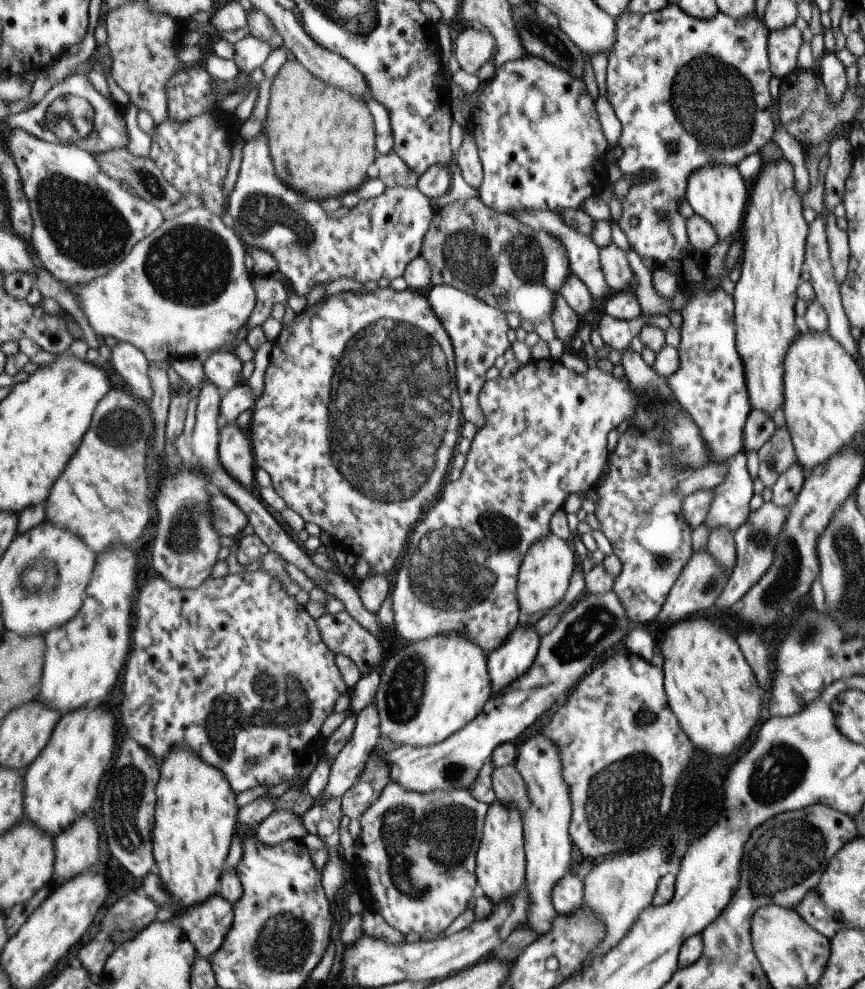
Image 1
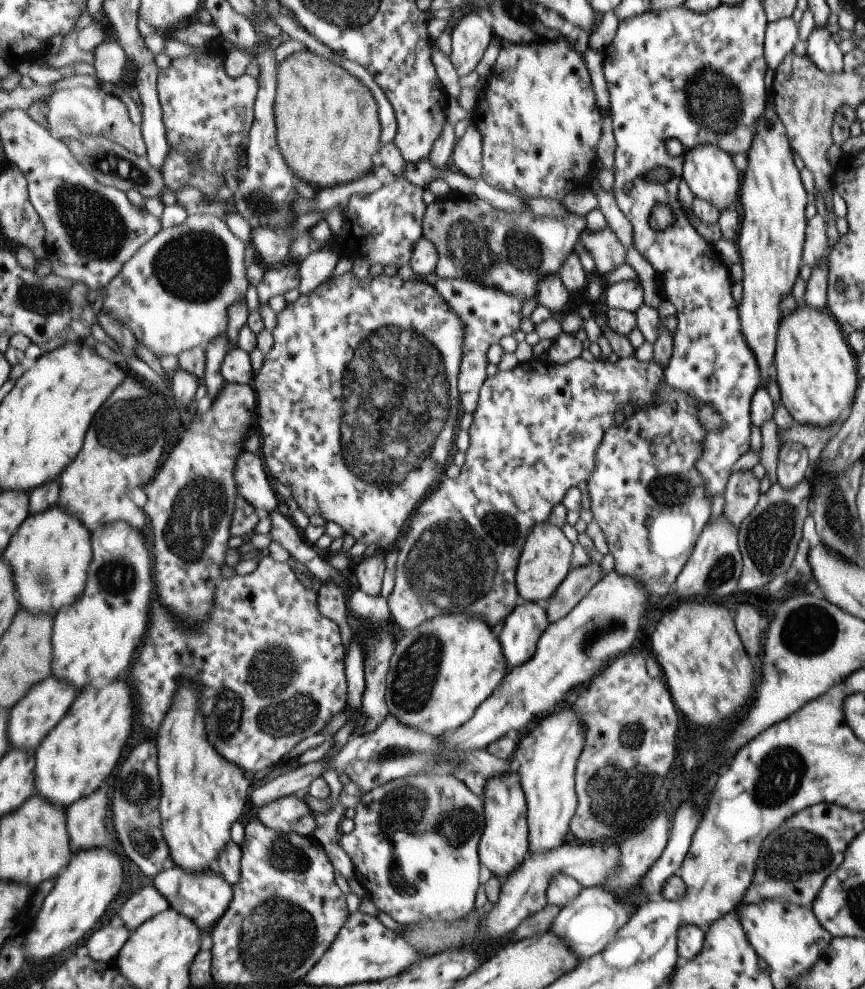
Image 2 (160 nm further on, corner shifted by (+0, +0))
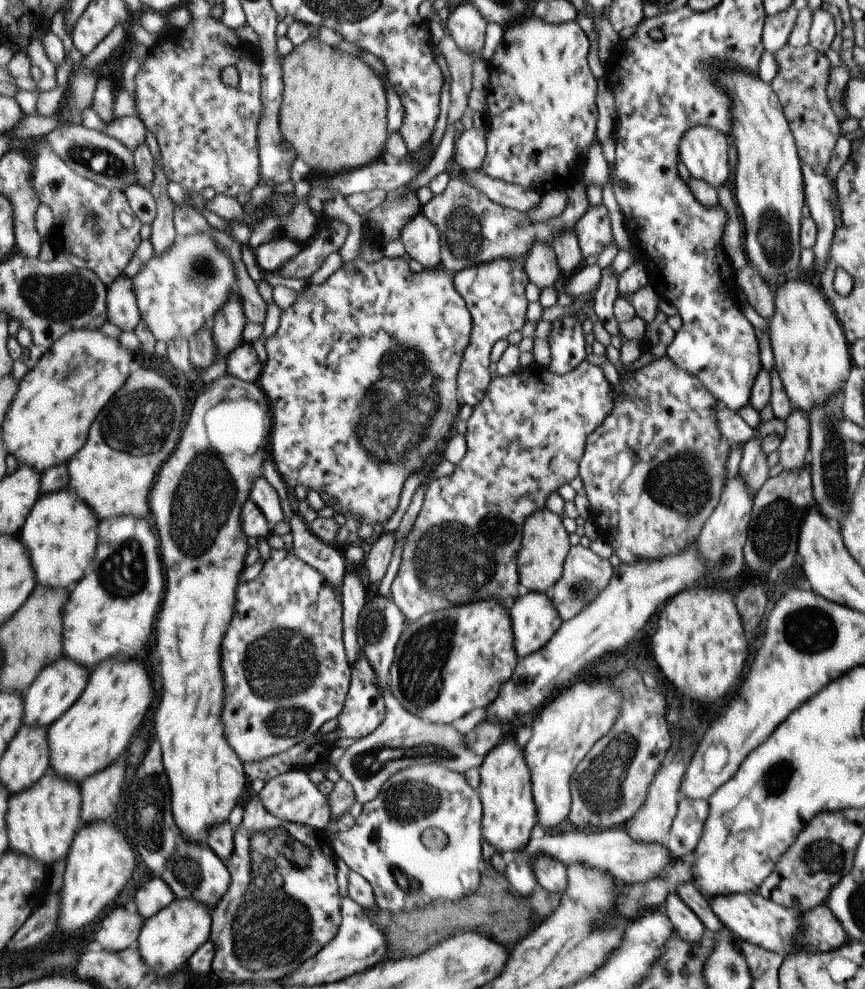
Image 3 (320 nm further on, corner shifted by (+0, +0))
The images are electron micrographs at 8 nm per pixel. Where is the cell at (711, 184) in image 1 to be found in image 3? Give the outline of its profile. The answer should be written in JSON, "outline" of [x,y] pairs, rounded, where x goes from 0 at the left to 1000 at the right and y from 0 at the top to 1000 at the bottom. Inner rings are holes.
{"outline":[[[799,127],[785,142],[784,160],[799,180],[813,183],[825,191],[840,185],[842,139],[817,127]]]}

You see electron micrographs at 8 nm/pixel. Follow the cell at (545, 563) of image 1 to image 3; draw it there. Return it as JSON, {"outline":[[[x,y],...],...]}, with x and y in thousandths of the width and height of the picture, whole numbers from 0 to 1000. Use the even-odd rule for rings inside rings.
{"outline":[[[630,512],[612,520],[605,528],[603,546],[598,560],[600,592],[608,595],[612,600],[634,601],[637,593],[649,584],[651,568],[658,554],[657,541],[650,532],[650,524],[635,518]]]}

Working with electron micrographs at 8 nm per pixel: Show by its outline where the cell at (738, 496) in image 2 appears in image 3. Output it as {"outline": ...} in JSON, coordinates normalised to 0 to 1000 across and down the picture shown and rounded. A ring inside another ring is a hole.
{"outline":[[[868,443],[859,449],[852,481],[861,487],[864,497],[868,502],[873,501],[873,497],[880,493],[882,487],[888,483],[889,475],[887,469],[884,469],[884,463],[877,443]]]}

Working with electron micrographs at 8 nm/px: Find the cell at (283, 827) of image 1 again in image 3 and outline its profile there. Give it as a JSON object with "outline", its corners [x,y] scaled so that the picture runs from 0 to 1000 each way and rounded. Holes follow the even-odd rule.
{"outline":[[[339,779],[309,791],[299,802],[305,815],[320,827],[329,831],[360,835],[368,840],[376,838],[384,831],[383,815],[379,806],[369,799],[368,795],[357,789],[355,780]]]}

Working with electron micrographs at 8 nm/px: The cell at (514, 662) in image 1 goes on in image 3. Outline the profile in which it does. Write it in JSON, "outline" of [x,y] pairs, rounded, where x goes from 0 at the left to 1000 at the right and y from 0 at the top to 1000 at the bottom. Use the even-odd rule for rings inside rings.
{"outline":[[[623,599],[595,605],[594,613],[588,615],[588,623],[593,631],[594,658],[599,666],[623,657],[650,629],[635,602]]]}

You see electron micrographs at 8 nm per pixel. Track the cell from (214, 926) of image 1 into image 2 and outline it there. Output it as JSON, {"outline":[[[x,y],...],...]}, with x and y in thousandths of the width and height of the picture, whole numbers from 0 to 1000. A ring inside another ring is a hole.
{"outline":[[[199,874],[195,880],[188,880],[188,884],[183,884],[173,891],[193,907],[200,919],[221,927],[235,941],[244,942],[266,918],[271,910],[271,896],[254,883],[252,877],[224,885],[210,876]]]}

